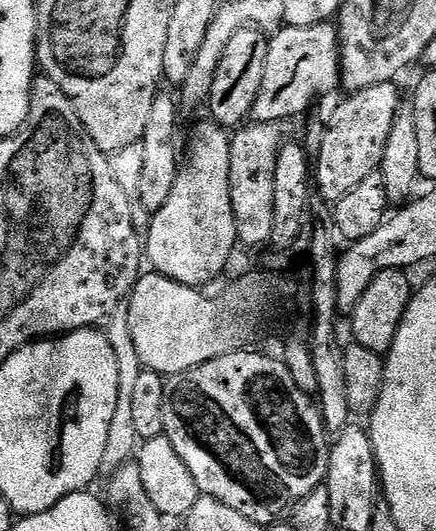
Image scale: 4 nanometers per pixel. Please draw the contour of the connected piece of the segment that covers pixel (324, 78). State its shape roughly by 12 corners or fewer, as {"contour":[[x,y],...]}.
{"contour":[[332,22],[270,39],[251,116],[303,114],[341,78]]}

